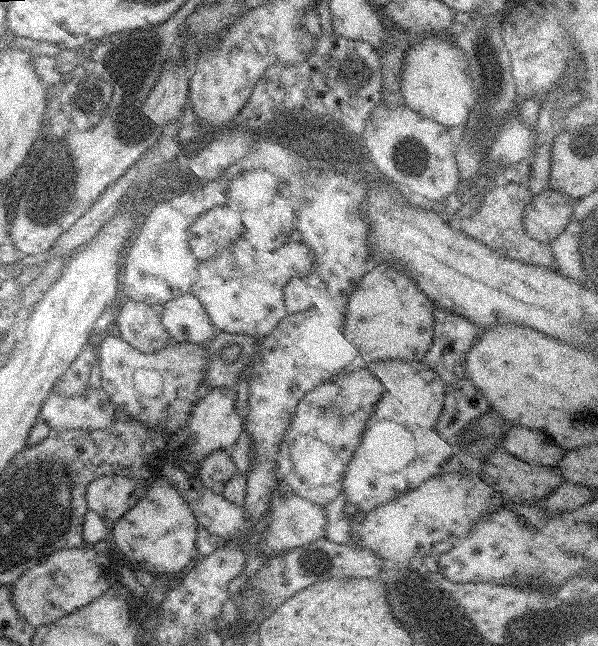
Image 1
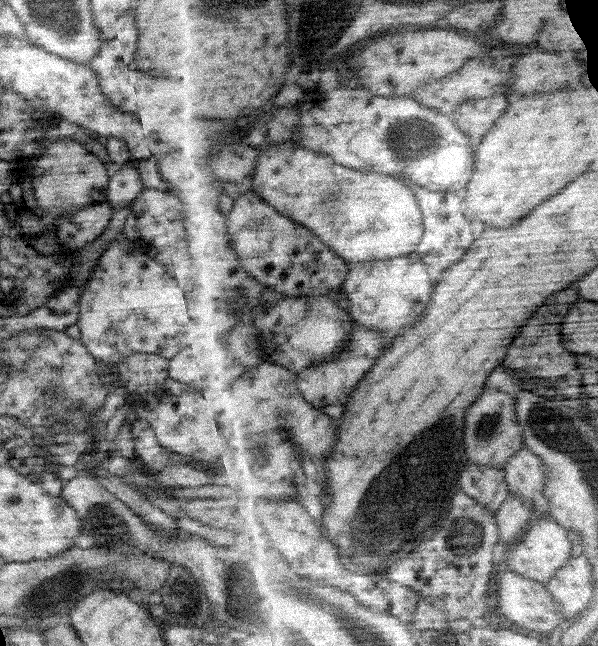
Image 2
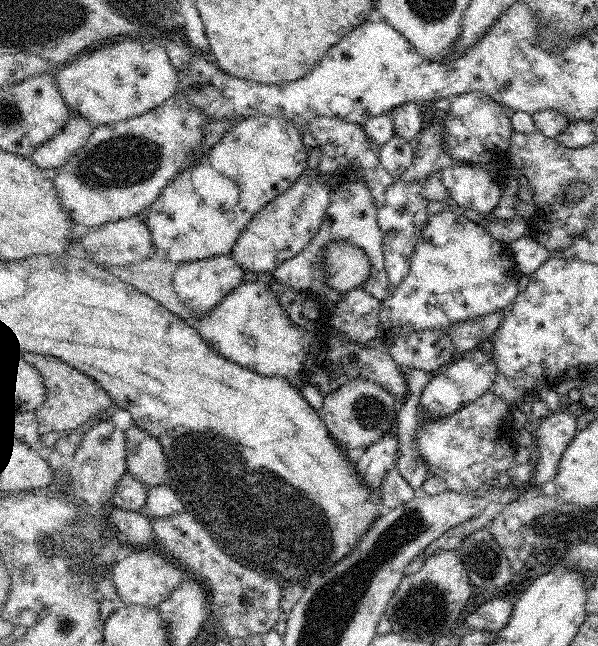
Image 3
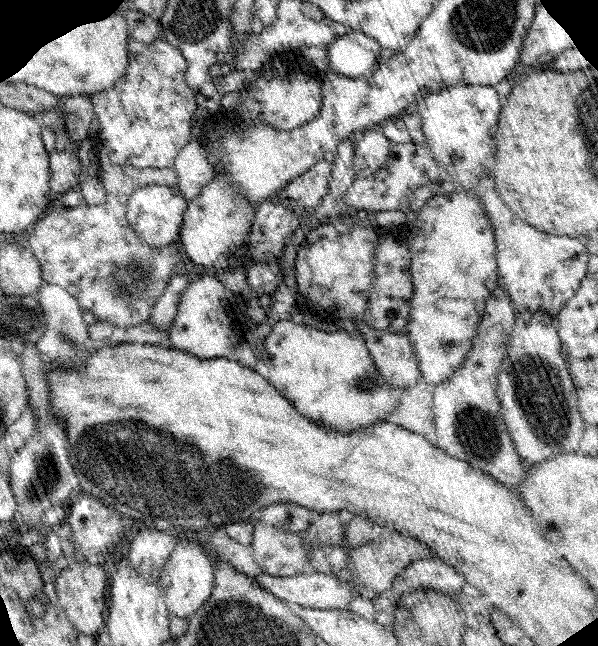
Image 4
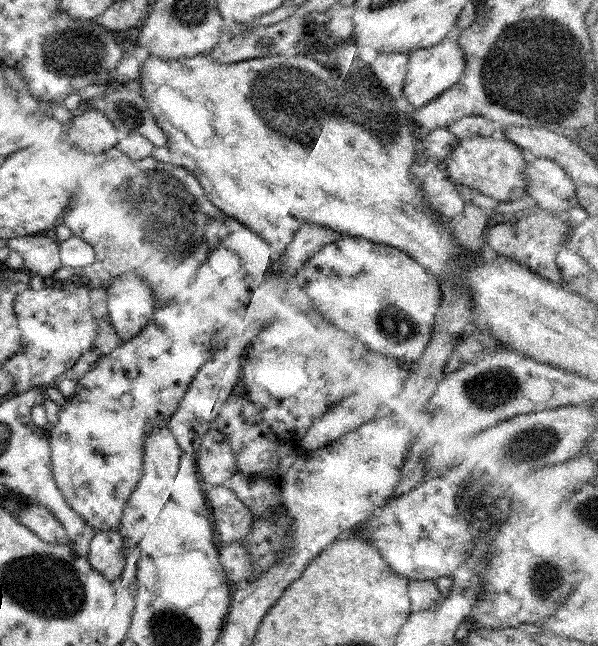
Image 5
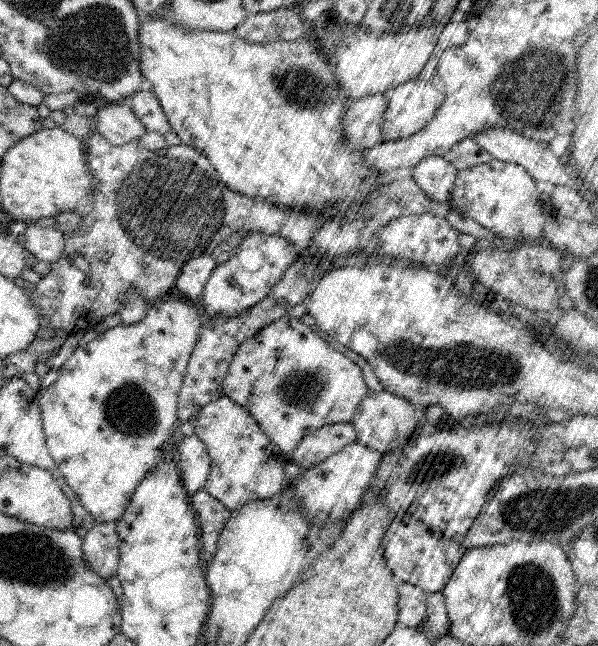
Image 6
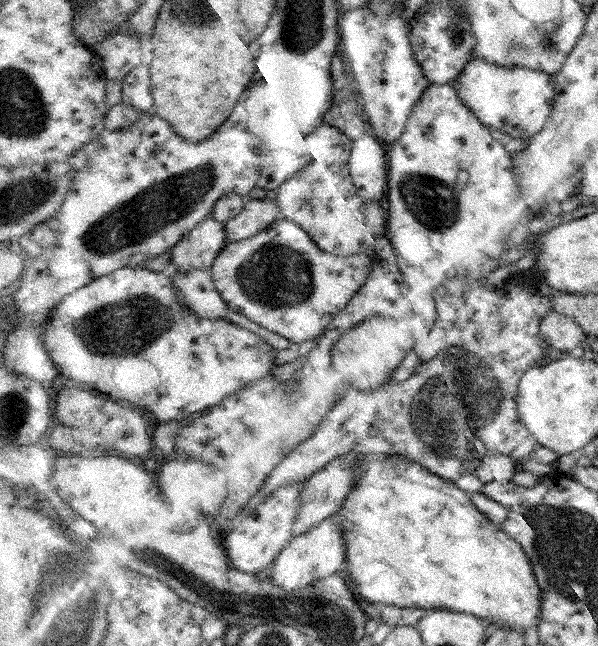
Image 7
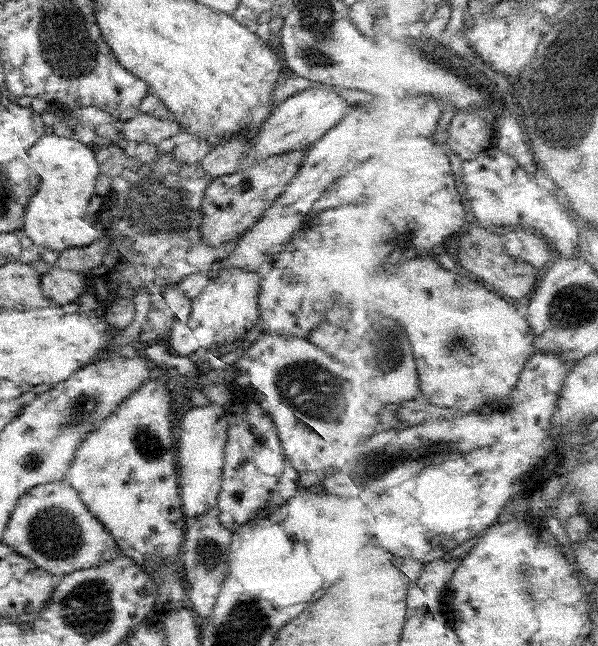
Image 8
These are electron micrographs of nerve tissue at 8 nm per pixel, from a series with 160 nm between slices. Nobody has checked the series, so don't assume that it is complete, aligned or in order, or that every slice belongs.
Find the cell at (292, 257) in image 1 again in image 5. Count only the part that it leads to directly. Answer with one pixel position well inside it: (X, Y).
(392, 302)

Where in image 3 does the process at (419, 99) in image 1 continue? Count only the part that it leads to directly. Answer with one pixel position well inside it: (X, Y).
(129, 493)

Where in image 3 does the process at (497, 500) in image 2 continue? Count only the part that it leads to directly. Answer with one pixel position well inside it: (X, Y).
(162, 500)

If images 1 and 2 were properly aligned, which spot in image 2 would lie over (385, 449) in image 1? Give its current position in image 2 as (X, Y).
(325, 212)

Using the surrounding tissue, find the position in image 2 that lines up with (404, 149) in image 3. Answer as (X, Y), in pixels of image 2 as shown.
(140, 166)

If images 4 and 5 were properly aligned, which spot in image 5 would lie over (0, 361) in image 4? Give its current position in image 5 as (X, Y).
(146, 66)

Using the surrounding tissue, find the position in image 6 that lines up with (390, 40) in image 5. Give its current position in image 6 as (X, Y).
(389, 64)

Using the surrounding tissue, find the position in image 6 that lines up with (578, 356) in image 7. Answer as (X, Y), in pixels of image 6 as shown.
(35, 225)

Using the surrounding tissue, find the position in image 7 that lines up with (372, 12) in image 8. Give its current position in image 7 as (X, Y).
(290, 645)

